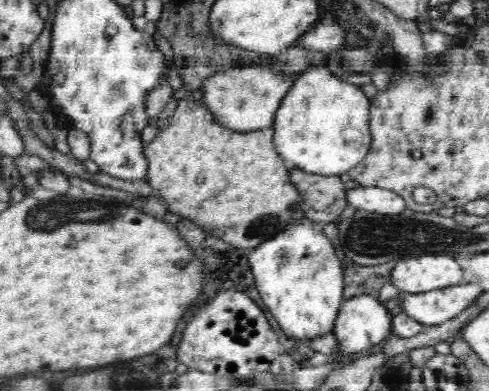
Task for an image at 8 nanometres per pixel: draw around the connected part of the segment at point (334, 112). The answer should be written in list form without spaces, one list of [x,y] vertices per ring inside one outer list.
[[[310,69],[296,79],[296,87],[288,91],[275,111],[275,150],[291,167],[340,176],[356,167],[370,149],[369,113],[370,101],[356,85],[340,81],[328,69]]]

